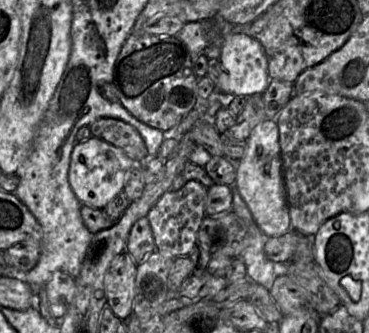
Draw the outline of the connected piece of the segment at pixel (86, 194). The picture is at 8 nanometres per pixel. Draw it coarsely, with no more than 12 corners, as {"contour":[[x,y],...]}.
{"contour":[[91,136],[75,144],[68,181],[102,210],[140,164]]}

